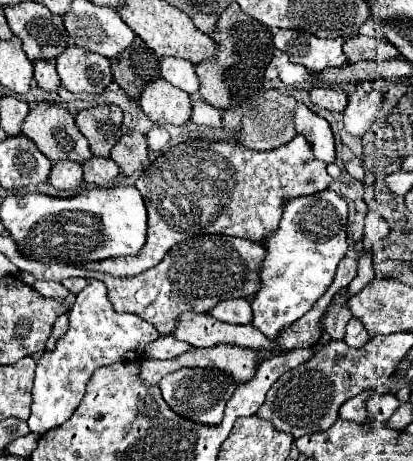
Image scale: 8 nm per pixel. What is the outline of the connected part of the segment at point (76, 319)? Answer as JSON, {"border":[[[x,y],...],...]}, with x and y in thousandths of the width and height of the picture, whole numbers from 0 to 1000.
{"border":[[[215,607],[167,672],[162,725],[138,742],[128,764],[109,764],[90,785],[75,907],[65,911],[75,937],[104,941],[148,924],[191,881],[206,855],[206,833],[235,798],[293,781],[341,781],[351,751],[375,733],[385,733],[375,707],[332,681],[283,681],[259,651],[254,616],[240,607]]]}

